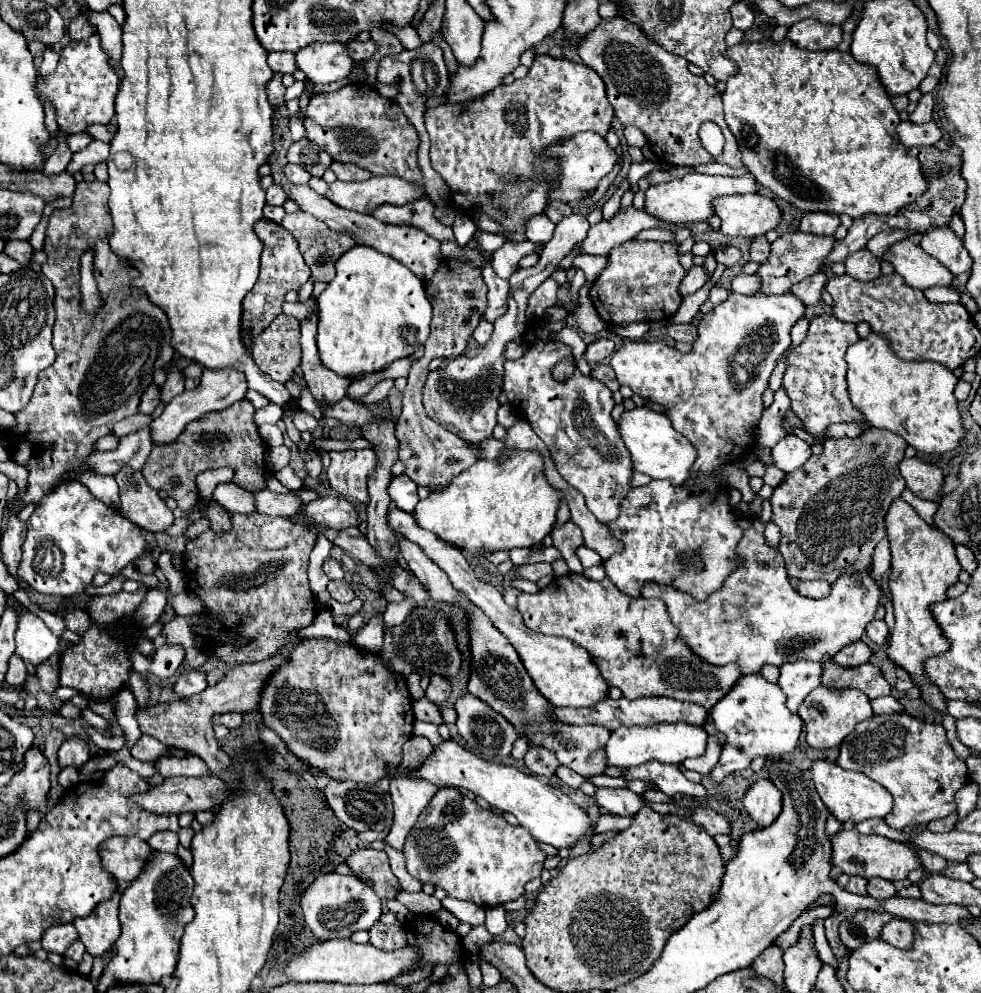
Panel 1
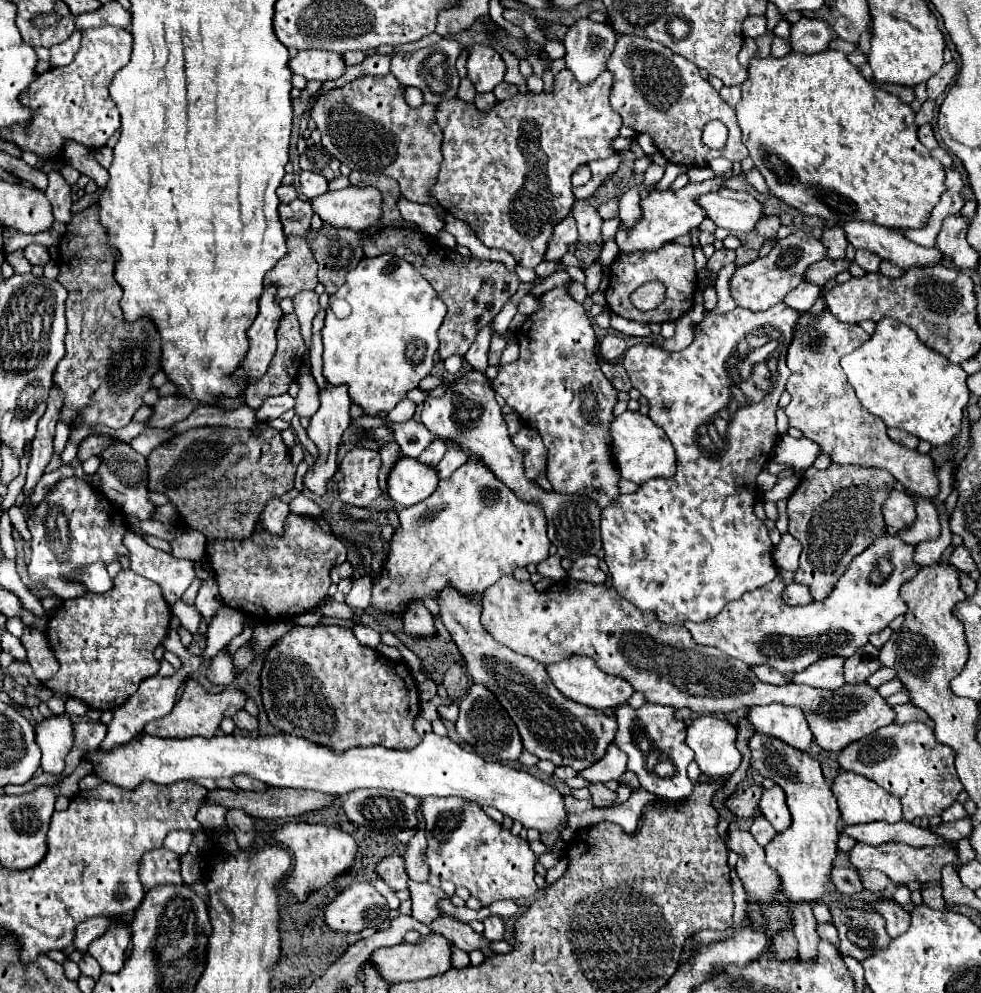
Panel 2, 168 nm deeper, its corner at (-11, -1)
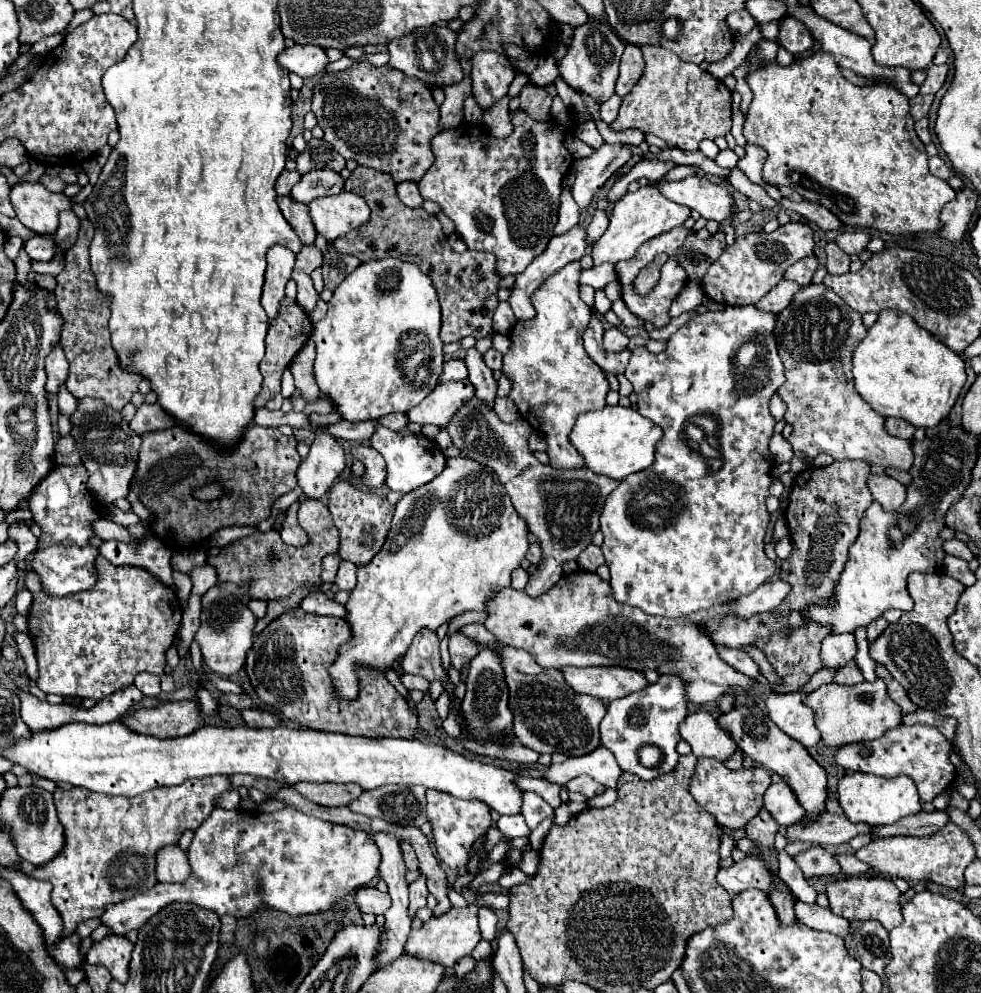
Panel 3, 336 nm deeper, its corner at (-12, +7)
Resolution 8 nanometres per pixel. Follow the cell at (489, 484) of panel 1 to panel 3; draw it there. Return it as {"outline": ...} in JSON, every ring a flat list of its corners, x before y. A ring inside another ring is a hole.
{"outline":[[462,455,446,459,444,471,432,483,406,493,396,503,384,547,368,565,358,567,358,585,346,603,346,621,350,623,354,637,348,645,340,647,340,655,330,667,330,677,338,695,342,699,356,699,356,663,386,671,396,659,404,657,408,645,422,627,436,631,442,623,448,623,464,611,484,611,484,603,492,591,508,587,512,571,524,561,530,547,528,535,528,525,512,507,510,497,502,491,496,473,490,467]]}

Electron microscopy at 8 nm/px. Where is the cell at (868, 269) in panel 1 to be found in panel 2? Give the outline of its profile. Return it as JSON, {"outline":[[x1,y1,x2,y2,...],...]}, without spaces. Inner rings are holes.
{"outline":[[859,249,859,251,855,251,855,263,857,263,859,267,863,267,867,273,871,273,871,271,879,271,881,257,879,257,879,255,875,255,873,251]]}

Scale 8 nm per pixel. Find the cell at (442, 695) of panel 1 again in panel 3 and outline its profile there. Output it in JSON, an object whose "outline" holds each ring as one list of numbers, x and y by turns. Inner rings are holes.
{"outline":[[452,633,450,637,450,659,452,659,452,667,462,671,470,659,478,655,478,647,474,645,472,639,468,639,462,633]]}

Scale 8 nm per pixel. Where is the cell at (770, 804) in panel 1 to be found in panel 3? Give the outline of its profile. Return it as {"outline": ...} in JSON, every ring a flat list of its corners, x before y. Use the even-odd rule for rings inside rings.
{"outline":[[780,781,776,785,770,785,764,793,764,807,768,813,780,823,780,825,794,825,796,821,802,819,804,809,796,801,792,789]]}

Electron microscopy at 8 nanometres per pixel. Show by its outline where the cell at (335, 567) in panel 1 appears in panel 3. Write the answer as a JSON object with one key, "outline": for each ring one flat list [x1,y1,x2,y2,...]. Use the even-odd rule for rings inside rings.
{"outline":[[326,555,324,557,324,561,322,561,322,581,334,581,340,561,342,559,338,555]]}

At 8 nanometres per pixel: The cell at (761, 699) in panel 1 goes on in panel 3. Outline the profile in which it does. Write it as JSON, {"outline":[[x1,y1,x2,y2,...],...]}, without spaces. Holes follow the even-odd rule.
{"outline":[[772,691,766,699,770,719,792,739,800,741,804,747,812,747,820,741,820,731,814,725,812,709,802,703,802,693,780,695]]}

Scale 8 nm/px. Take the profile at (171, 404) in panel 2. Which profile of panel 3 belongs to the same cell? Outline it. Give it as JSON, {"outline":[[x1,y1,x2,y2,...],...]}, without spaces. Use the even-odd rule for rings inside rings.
{"outline":[[144,403,142,407,138,407,134,421,130,421,130,427,142,435,148,431,160,431,160,429,170,429,176,425,176,419,172,415,168,415,158,403,148,405]]}

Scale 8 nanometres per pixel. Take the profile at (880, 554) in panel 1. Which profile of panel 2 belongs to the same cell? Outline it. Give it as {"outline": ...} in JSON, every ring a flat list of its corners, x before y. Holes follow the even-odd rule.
{"outline":[[917,495,915,507,917,507,917,519,911,527,899,531,901,539,907,541,907,543,913,543,913,545,917,545,919,541,937,539,939,531,941,531,941,525,939,525,939,513,937,513,933,501]]}

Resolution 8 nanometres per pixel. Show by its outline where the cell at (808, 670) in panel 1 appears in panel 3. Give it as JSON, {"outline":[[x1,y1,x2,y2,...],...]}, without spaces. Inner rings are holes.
{"outline":[[840,633,840,635,828,635,822,641,820,659,822,667,828,669,840,669,856,655,856,639,852,633]]}

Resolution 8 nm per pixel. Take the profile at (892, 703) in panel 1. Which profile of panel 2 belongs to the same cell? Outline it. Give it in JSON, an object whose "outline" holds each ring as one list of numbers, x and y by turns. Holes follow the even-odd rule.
{"outline":[[905,703,905,705,899,705,899,707,895,707,895,713,897,713,897,719,895,719,895,723,899,723,899,725,911,723,911,721,929,723,929,715,927,715,925,711,919,711,919,707,915,707,913,703]]}

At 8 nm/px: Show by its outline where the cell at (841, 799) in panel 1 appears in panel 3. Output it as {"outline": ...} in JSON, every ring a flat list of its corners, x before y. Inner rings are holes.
{"outline":[[846,773,838,781,838,803,844,811,844,815,852,823,870,823,870,825,888,825,896,823,898,819,918,813,920,811,920,799,918,791,914,787,914,781,910,777,898,777,898,779,882,779,870,773]]}

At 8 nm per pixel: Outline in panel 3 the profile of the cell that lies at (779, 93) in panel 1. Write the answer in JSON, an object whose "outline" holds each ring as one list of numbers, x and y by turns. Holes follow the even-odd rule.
{"outline":[[824,51,796,59,788,67,770,61,750,71,746,81,754,97,744,121,744,137,768,153,762,169,766,183,792,187,806,201,830,209,846,227,872,227,890,235,940,229,940,205,954,199,954,189,930,173,928,153,914,131,910,101,896,87,856,87,840,73,832,55]]}

